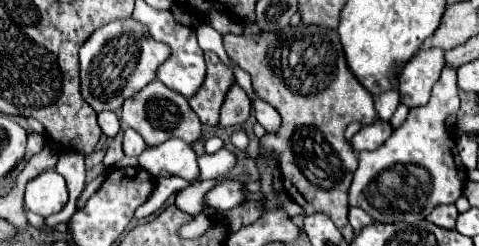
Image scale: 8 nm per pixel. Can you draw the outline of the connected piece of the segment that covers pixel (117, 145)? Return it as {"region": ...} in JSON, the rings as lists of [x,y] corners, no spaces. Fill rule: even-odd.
{"region":[[[121,123],[121,131],[119,131],[119,133],[111,139],[109,149],[107,149],[107,153],[105,153],[105,159],[103,159],[103,165],[105,165],[105,167],[113,167],[113,165],[117,165],[117,163],[125,157],[123,147],[121,147],[121,141],[123,141],[123,131],[125,131],[125,125]]]}

